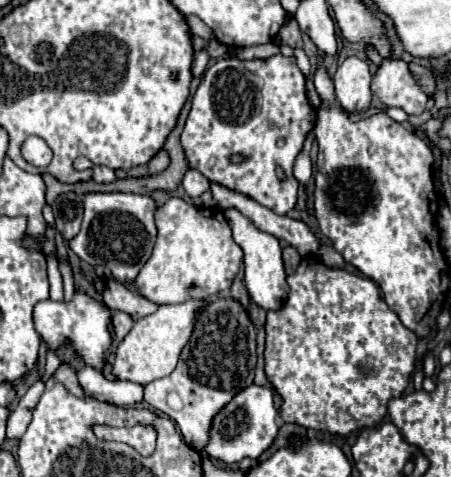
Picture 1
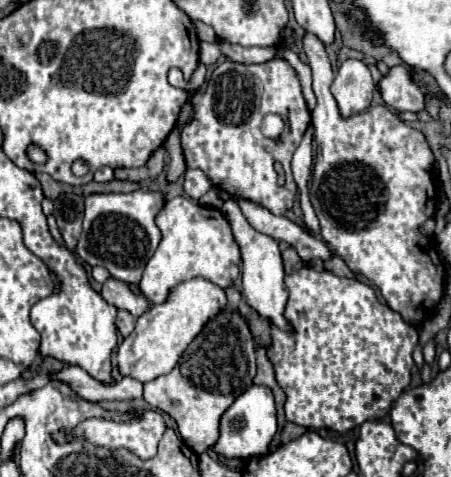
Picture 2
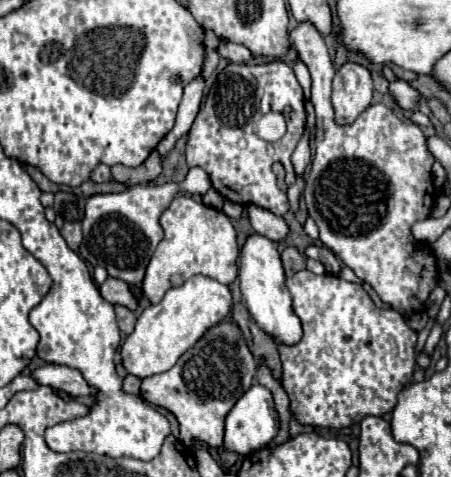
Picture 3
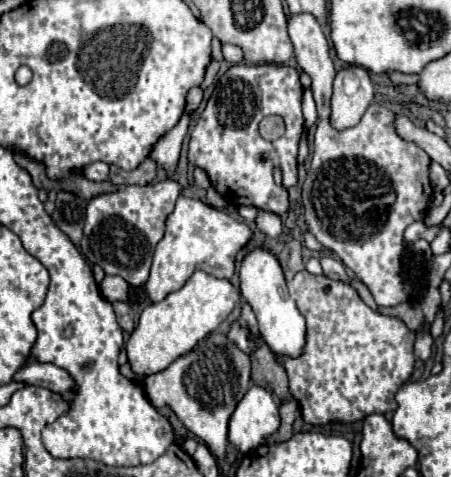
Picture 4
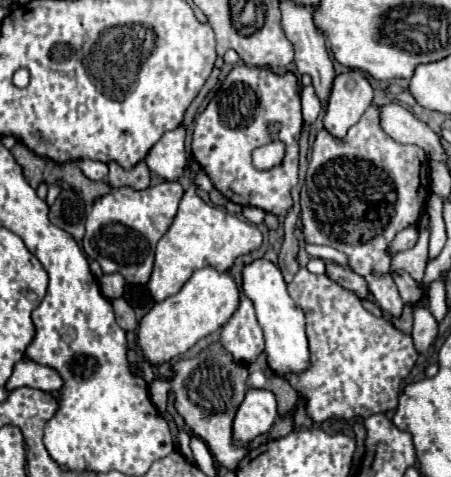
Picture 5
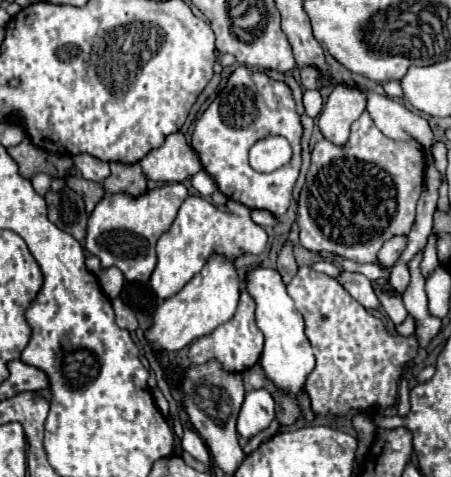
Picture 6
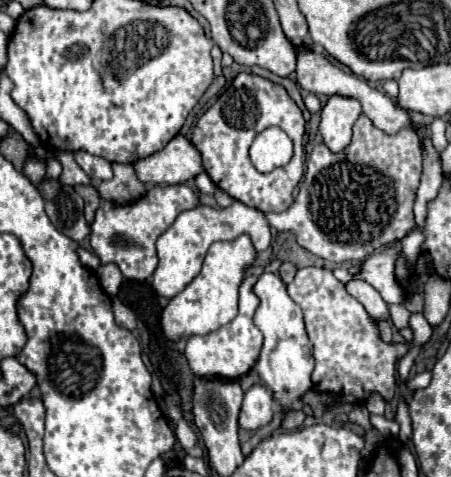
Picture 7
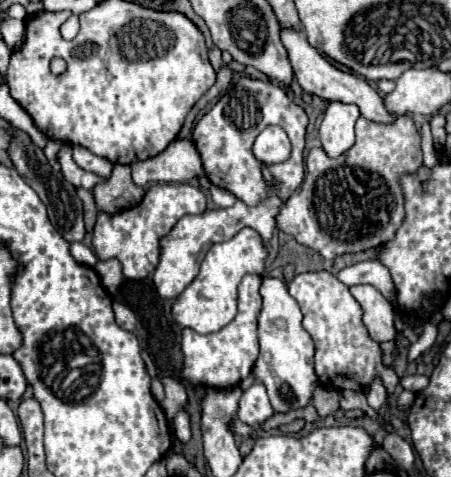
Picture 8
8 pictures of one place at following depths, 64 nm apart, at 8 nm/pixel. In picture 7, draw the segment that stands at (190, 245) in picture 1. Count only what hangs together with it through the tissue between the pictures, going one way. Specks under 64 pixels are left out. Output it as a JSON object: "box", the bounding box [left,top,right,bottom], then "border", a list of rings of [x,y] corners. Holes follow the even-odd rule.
{"box":[152,200,270,298],"border":[[[234,200],[228,208],[212,208],[206,204],[198,204],[192,210],[180,212],[180,216],[174,220],[174,224],[158,238],[156,250],[158,250],[158,266],[152,274],[152,288],[158,296],[174,298],[180,290],[186,288],[186,284],[192,282],[194,276],[200,274],[204,256],[214,242],[232,242],[236,236],[250,236],[252,246],[256,252],[264,252],[270,246],[270,226],[264,218],[264,212],[250,208],[246,204],[240,204]]]}

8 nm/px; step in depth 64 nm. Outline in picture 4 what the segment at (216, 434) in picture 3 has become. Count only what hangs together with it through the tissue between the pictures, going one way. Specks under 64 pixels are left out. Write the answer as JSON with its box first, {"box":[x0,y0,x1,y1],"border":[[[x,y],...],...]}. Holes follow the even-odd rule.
{"box":[142,332,250,458],"border":[[[212,332],[192,352],[180,356],[166,370],[144,378],[142,386],[154,406],[170,406],[184,428],[202,440],[212,454],[224,458],[228,446],[228,418],[250,388],[250,356],[236,348],[224,332]]]}

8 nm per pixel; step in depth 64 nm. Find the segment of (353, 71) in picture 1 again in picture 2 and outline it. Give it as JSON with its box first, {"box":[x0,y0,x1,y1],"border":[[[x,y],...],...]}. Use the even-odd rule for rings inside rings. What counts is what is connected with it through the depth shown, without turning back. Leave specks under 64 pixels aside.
{"box":[332,60,374,118],"border":[[[346,60],[334,78],[332,94],[344,118],[364,112],[374,94],[374,82],[370,70],[360,60]]]}

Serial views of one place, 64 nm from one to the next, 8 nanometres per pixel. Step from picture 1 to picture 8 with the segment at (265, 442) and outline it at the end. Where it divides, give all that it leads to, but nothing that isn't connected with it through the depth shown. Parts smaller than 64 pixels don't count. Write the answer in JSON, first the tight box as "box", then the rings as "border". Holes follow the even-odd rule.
{"box":[238,382,272,426],"border":[[[254,382],[248,390],[244,390],[240,398],[240,408],[238,408],[238,418],[244,420],[248,426],[260,426],[272,416],[272,406],[266,394],[264,384]]]}

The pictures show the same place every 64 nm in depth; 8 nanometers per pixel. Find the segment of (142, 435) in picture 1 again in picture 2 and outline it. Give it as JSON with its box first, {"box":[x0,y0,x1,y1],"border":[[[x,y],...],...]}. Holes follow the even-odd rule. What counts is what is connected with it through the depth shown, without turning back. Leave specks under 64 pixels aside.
{"box":[54,412,166,460],"border":[[[140,412],[140,418],[138,420],[130,420],[126,424],[118,424],[118,422],[112,422],[112,420],[90,418],[90,420],[82,422],[80,426],[76,426],[70,434],[56,434],[54,440],[62,442],[62,440],[72,438],[72,436],[84,436],[84,438],[88,438],[90,442],[94,442],[98,446],[106,446],[106,448],[128,448],[130,452],[134,452],[142,460],[148,460],[148,458],[156,456],[156,446],[158,446],[160,438],[162,438],[164,430],[166,430],[166,424],[164,424],[164,420],[162,420],[162,416],[158,412]]]}

